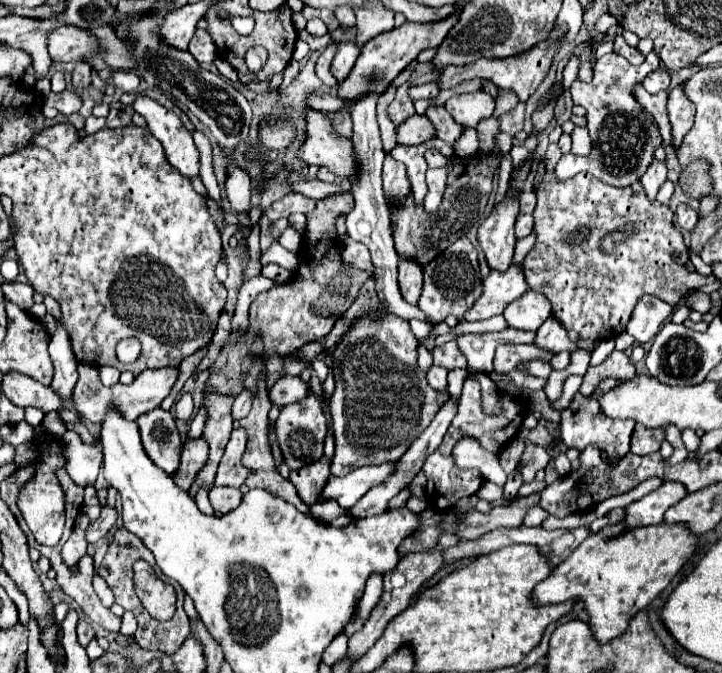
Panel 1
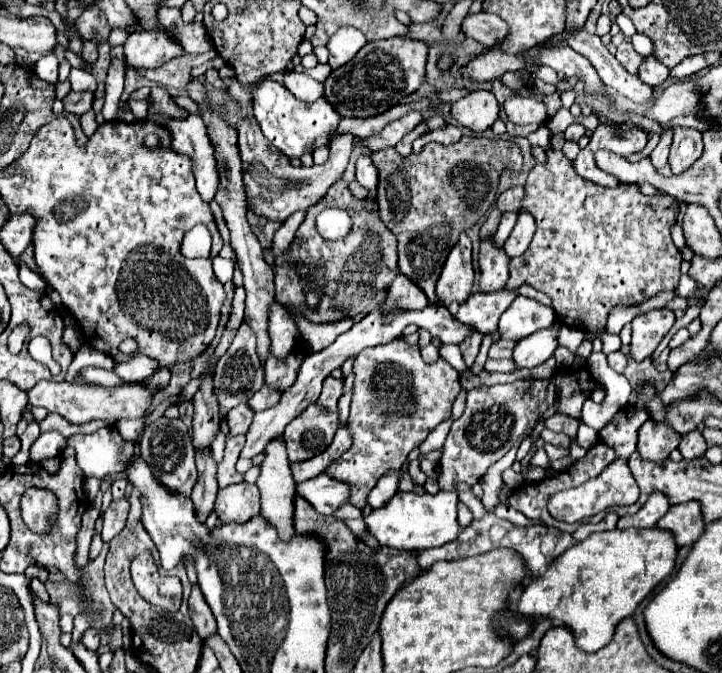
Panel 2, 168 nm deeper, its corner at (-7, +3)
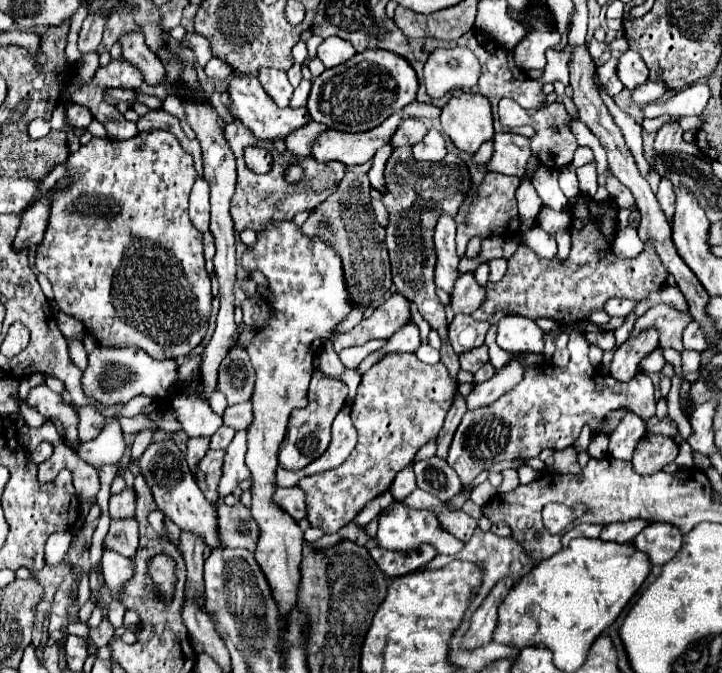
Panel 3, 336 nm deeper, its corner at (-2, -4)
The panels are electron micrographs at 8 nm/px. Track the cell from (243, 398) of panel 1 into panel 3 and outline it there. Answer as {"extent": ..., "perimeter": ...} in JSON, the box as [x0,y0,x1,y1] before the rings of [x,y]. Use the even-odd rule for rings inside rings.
{"extent":[210,425,236,449],"perimeter":[[[222,425],[214,435],[212,435],[212,441],[210,441],[210,449],[226,449],[232,441],[236,431],[232,431],[232,427],[226,427]]]}

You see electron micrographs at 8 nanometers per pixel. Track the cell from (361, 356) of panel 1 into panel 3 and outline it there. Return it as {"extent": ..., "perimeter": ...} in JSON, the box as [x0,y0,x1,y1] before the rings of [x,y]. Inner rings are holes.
{"extent":[298,353,458,533],"perimeter":[[[412,353],[388,355],[380,363],[370,367],[362,375],[362,383],[358,387],[356,399],[352,403],[352,413],[350,413],[354,427],[358,429],[358,443],[354,453],[340,467],[304,477],[298,481],[298,487],[306,493],[306,509],[308,509],[306,519],[310,521],[310,525],[320,527],[324,533],[336,533],[340,527],[354,521],[354,517],[362,511],[362,507],[368,501],[388,491],[396,473],[410,465],[416,451],[430,439],[436,439],[444,423],[444,417],[454,403],[456,389],[458,389],[458,383],[448,375],[448,369],[444,367],[444,363],[426,365]]]}

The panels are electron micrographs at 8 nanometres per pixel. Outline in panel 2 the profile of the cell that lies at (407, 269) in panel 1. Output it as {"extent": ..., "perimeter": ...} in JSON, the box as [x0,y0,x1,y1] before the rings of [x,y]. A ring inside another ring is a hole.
{"extent":[389,272,429,310],"perimeter":[[[401,272],[395,276],[389,288],[389,300],[393,300],[397,308],[411,308],[411,310],[421,310],[429,304],[425,292],[421,292],[421,288]]]}

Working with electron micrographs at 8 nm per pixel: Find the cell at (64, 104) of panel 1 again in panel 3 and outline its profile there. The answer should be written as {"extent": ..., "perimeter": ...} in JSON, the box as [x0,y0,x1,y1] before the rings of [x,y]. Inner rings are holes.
{"extent":[66,105,92,129],"perimeter":[[[70,105],[66,109],[68,121],[76,127],[76,129],[86,129],[92,123],[92,113],[88,111],[88,107],[84,105]]]}

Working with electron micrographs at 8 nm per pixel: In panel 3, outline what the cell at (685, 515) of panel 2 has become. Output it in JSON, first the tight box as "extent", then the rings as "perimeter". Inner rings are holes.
{"extent":[632,523,682,565],"perimeter":[[[662,523],[646,525],[632,541],[632,545],[646,553],[652,565],[664,565],[682,547],[682,535],[676,527],[662,527]]]}

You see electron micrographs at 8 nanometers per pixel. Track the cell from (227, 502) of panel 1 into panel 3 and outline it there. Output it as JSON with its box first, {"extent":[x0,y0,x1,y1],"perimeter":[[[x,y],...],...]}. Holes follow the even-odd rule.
{"extent":[216,503,260,553],"perimeter":[[[216,503],[216,511],[218,511],[218,527],[220,527],[222,543],[230,549],[240,547],[254,553],[260,531],[250,511],[242,503],[234,507]]]}

